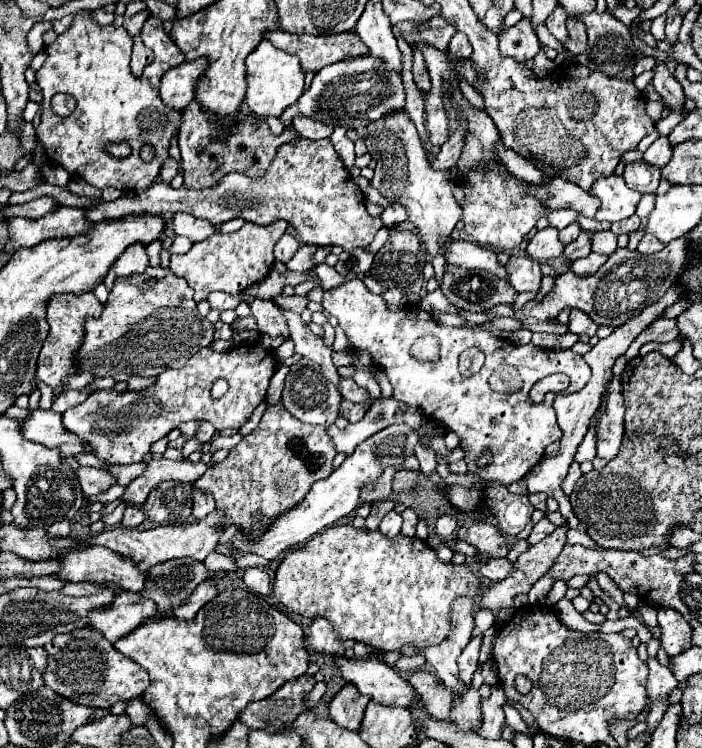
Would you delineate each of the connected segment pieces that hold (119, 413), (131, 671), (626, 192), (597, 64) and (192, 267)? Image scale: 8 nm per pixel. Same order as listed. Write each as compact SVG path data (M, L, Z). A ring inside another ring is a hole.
M211 346L201 348L189 362L179 370L165 370L159 374L153 386L141 390L141 392L117 392L117 390L95 390L85 402L81 402L75 408L69 408L63 414L63 426L77 434L79 438L85 438L89 442L91 454L95 454L99 460L105 460L107 464L133 464L141 462L143 456L149 452L151 444L159 438L167 436L171 430L175 430L181 422L189 420L206 420L212 423L219 432L225 429L239 430L251 417L255 406L265 398L269 380L277 368L277 358L271 356L267 350L257 346L237 346L229 352L215 352ZM215 378L229 380L229 392L219 399L209 396L209 390L215 382Z
M91 628L57 634L57 638L47 642L45 650L49 654L49 664L43 674L45 686L77 704L111 708L119 700L137 698L137 694L143 694L143 690L149 686L147 670L143 670L141 666L133 666L131 658L125 658L125 654L117 652L113 644L103 638L101 632L95 632ZM133 680L137 680L137 692L133 688Z
M613 174L609 178L599 178L593 184L591 194L601 200L595 220L607 220L607 222L617 222L617 220L629 218L635 212L635 206L641 198L641 194L631 190L625 184L625 180L617 174Z
M589 12L581 16L581 22L587 26L587 34L589 34L589 46L587 50L577 56L577 62L583 66L589 66L589 70L601 70L603 74L619 74L621 70L625 70L625 66L633 66L637 62L637 46L633 44L631 32L629 28L617 20L611 12Z
M277 220L269 226L257 226L253 222L245 222L245 226L237 232L223 234L215 232L207 240L195 242L187 254L171 256L171 272L185 278L187 284L195 290L195 302L205 300L209 292L223 290L229 294L239 294L247 286L263 280L273 268L273 246L283 236L287 228L285 220Z

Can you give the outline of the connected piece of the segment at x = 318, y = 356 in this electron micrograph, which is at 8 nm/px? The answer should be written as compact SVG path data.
M285 310L285 318L287 318L287 322L289 322L291 340L295 342L295 352L297 352L299 356L305 356L305 358L317 362L317 364L321 366L325 378L339 388L337 366L335 366L333 360L331 360L333 350L323 344L323 338L321 338L321 336L317 336L317 334L313 334L313 332L309 330L309 326L301 320L299 314Z

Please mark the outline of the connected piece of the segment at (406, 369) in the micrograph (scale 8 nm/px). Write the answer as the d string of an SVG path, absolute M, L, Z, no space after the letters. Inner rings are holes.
M359 278L327 290L321 306L339 320L339 326L347 334L351 346L357 352L369 352L371 362L385 370L393 386L393 398L411 406L419 406L427 418L437 420L459 434L463 446L467 448L465 462L469 472L477 474L481 480L475 490L467 486L449 486L449 502L463 512L477 508L483 486L491 482L509 486L511 482L521 480L543 458L545 448L551 442L561 440L557 412L553 410L555 396L543 400L543 404L533 404L529 400L531 386L547 374L563 372L571 380L567 394L573 394L581 390L591 378L591 370L585 360L571 350L543 350L533 344L515 346L511 340L495 338L491 332L443 326L419 306L403 306L393 312L387 308L387 302L381 296L371 294ZM425 334L439 338L437 362L417 360L409 352L411 344ZM471 346L479 346L485 352L487 362L477 372L477 376L463 378L457 370L457 360L459 354ZM485 452L491 454L491 464L477 466L477 460Z

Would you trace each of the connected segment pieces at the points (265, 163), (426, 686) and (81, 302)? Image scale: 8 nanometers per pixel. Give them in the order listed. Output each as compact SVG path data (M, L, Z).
M195 100L183 110L183 122L179 128L179 148L181 148L181 166L183 166L183 186L189 190L205 190L221 182L221 178L229 172L249 174L253 178L261 178L265 170L271 166L275 152L281 144L297 138L293 128L287 128L281 136L273 136L265 118L247 114L237 120L233 126L215 122L207 110L203 110Z
M415 670L409 676L409 684L415 686L415 690L423 698L423 706L429 714L435 718L449 720L449 708L453 702L453 692L443 686L443 682L429 670Z
M93 292L89 294L55 294L53 300L47 302L47 322L49 336L45 338L45 348L41 348L37 358L37 378L49 384L57 394L61 394L61 380L75 374L75 352L83 340L83 322L87 316L101 314L101 302Z

